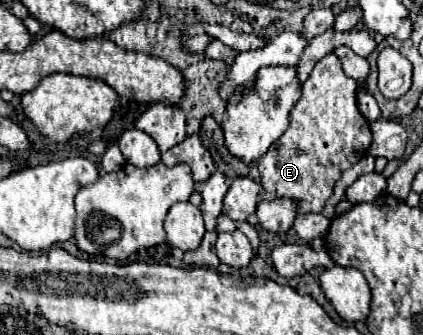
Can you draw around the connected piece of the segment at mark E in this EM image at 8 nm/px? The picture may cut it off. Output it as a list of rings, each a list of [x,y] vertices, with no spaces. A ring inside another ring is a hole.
[[[327,54],[315,64],[303,84],[299,102],[289,114],[289,128],[259,158],[261,184],[265,188],[263,200],[281,196],[295,198],[299,200],[299,214],[323,210],[341,172],[359,162],[371,144],[369,122],[359,112],[355,100],[357,86],[359,84],[341,70],[341,62],[335,54]]]

